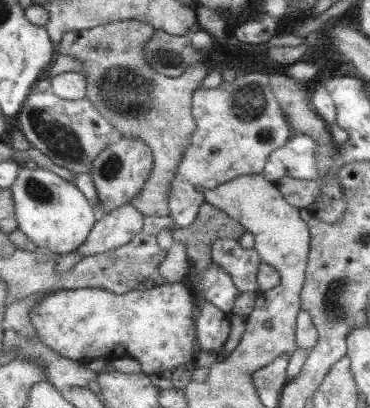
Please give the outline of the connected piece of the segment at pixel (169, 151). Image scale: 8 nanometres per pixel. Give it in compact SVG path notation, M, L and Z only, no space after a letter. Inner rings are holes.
M119 20L87 30L66 32L55 45L56 53L59 56L69 55L69 57L75 57L84 64L81 73L85 75L86 98L91 101L99 114L102 114L107 122L110 122L121 133L121 136L138 138L151 147L152 171L142 191L129 202L145 217L164 217L170 214L168 205L170 182L175 176L176 167L179 166L184 150L196 129L195 119L192 115L192 96L196 90L200 89L203 79L207 76L207 70L202 63L193 63L190 69L184 71L183 75L175 78L155 72L143 58L144 44L154 35L155 31L154 26L145 22Z

